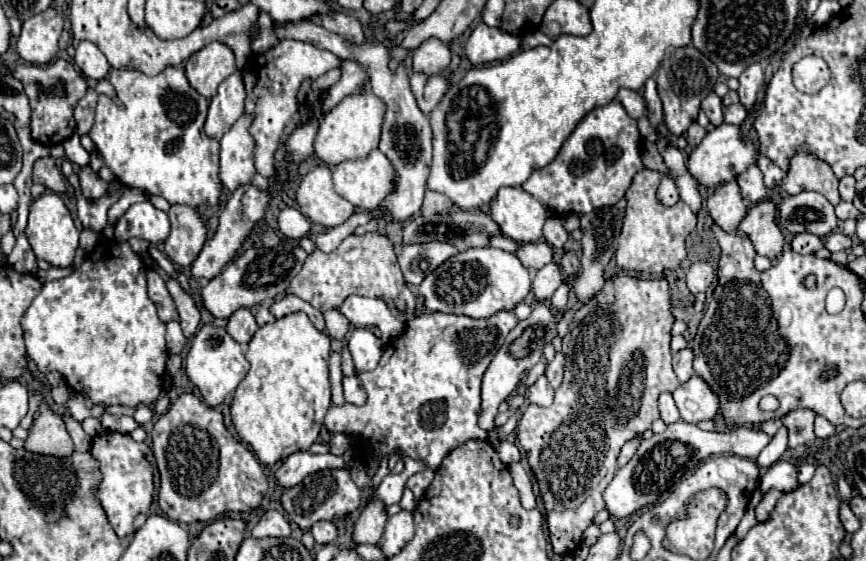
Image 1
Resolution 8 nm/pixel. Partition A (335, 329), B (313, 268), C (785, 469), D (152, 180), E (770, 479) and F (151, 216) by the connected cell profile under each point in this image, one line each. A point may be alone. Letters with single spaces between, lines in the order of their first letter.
A
B
C E
D
F

